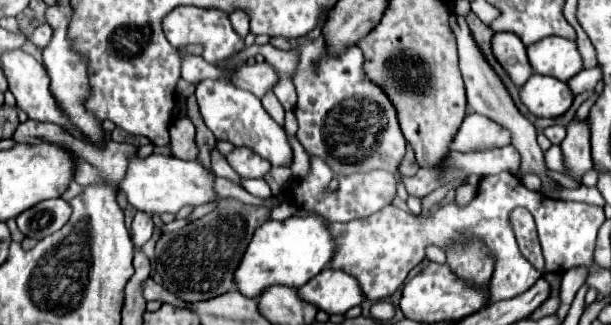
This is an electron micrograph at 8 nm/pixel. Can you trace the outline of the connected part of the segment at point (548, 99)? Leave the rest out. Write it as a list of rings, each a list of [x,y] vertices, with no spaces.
[[[533,74],[521,88],[519,98],[527,110],[539,118],[555,118],[569,110],[573,92],[565,82],[551,76]]]

